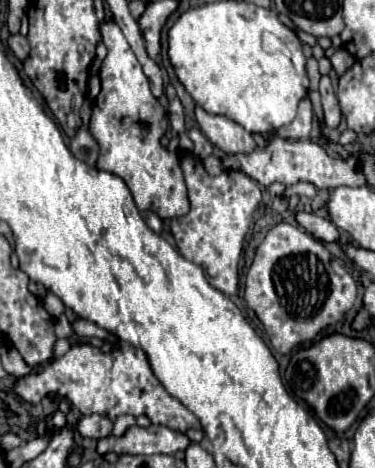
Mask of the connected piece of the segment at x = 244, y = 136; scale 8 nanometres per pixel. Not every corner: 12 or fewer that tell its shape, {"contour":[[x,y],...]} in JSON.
{"contour":[[196,106],[196,122],[224,154],[250,154],[250,132]]}

